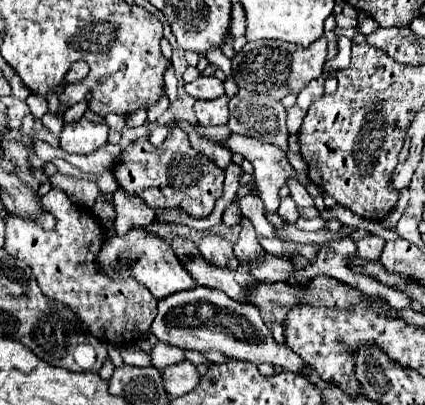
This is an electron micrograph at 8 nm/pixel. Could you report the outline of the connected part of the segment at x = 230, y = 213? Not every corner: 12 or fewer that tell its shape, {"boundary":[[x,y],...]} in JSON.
{"boundary":[[239,205],[223,211],[223,225],[235,227],[241,223]]}

